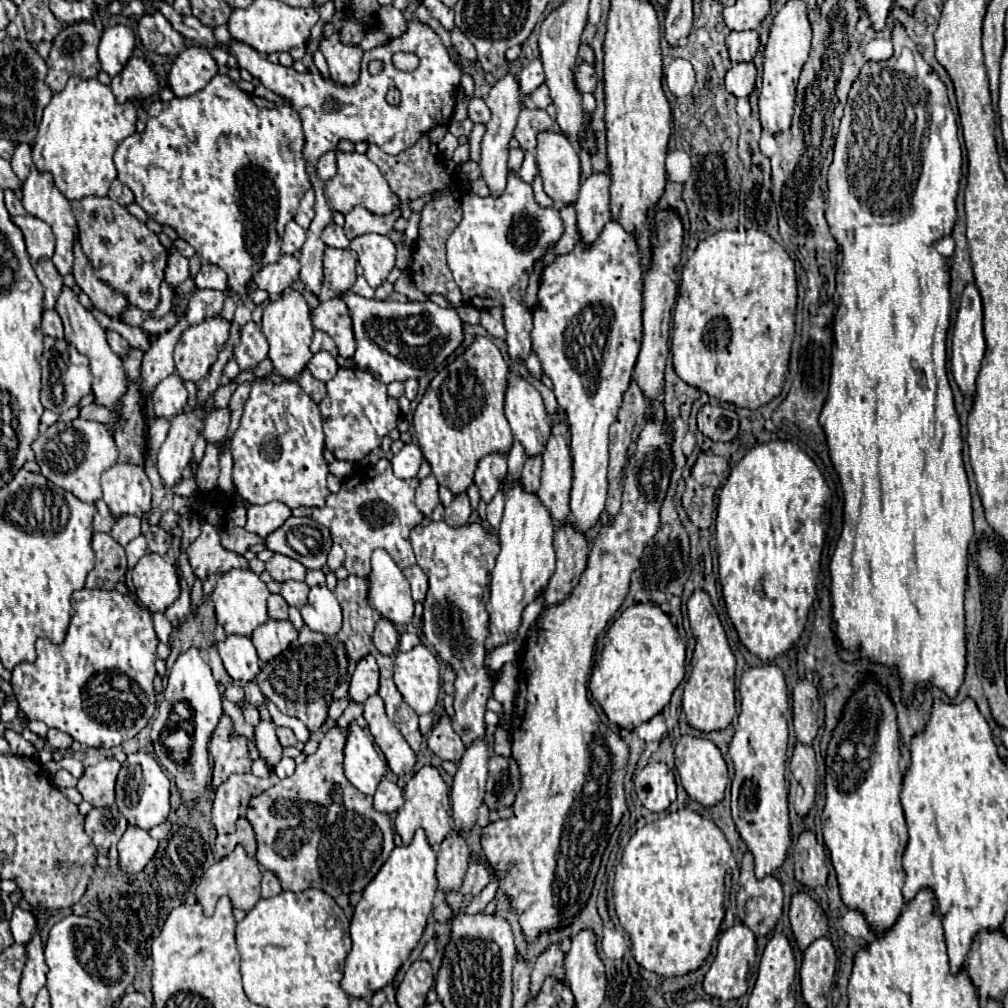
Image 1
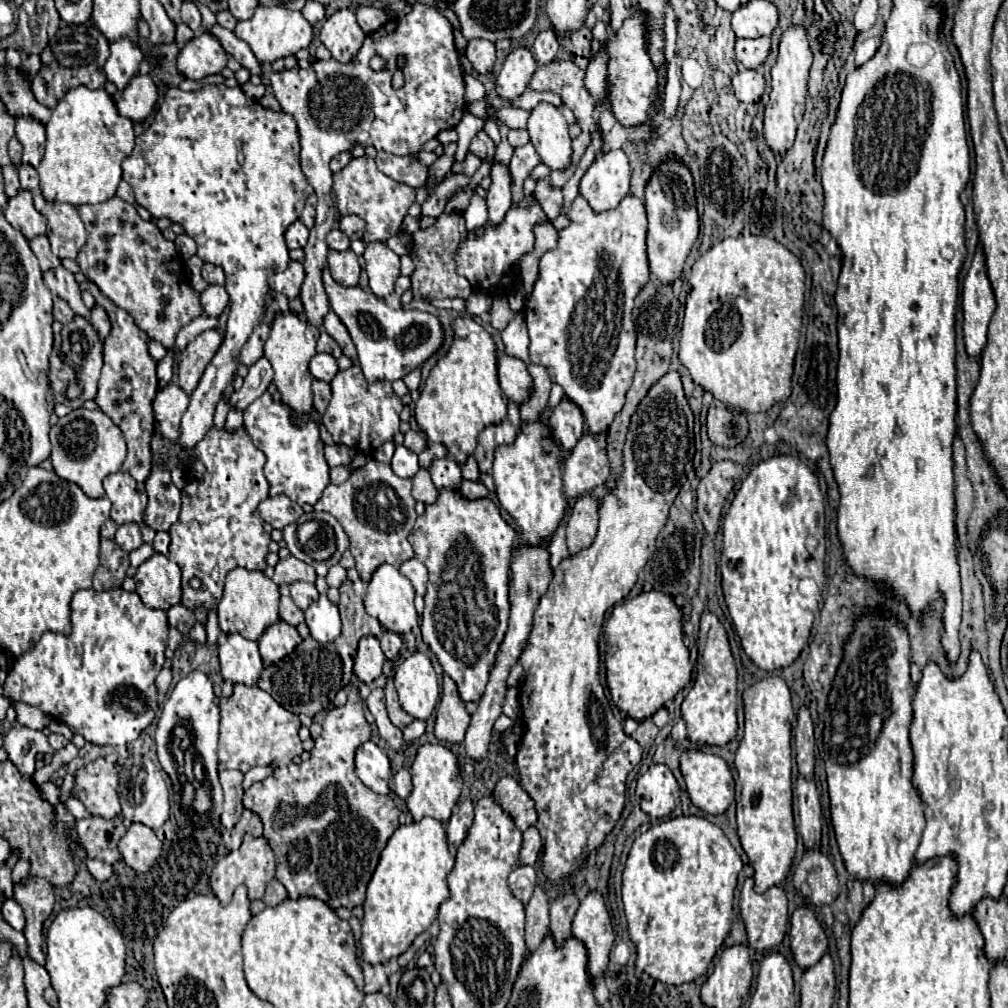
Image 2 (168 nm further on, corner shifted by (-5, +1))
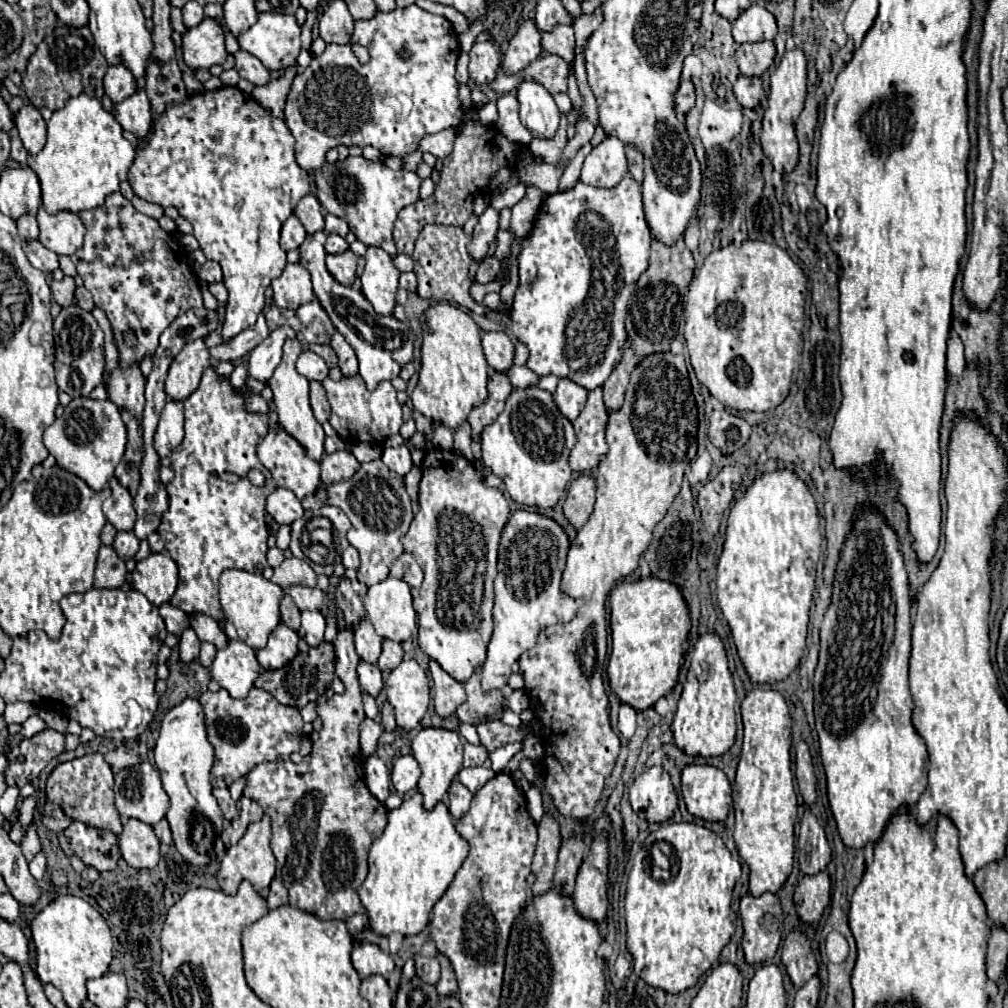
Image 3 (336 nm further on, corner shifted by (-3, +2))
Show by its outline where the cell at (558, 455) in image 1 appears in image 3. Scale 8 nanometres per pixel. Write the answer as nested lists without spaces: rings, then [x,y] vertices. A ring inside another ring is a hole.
[[[564,377],[558,383],[554,401],[556,401],[558,409],[562,411],[562,415],[566,415],[570,421],[574,421],[578,417],[578,411],[582,411],[582,403],[586,403],[586,395],[588,395],[588,391],[584,387],[580,387],[572,379]]]

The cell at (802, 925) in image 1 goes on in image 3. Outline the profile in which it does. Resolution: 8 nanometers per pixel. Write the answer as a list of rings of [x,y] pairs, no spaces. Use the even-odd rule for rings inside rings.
[[[792,931],[786,937],[786,941],[782,945],[782,963],[796,989],[802,987],[818,971],[810,941],[806,939],[806,935],[802,935],[798,931]]]

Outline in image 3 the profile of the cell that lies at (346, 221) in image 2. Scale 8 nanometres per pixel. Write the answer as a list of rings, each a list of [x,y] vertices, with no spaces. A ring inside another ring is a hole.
[[[326,215],[326,225],[324,225],[324,233],[336,233],[340,237],[346,237],[348,235],[348,223],[336,215]]]

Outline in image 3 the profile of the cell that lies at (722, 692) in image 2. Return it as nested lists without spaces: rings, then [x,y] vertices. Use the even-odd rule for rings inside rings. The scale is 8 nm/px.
[[[706,633],[694,645],[694,655],[684,683],[684,691],[672,721],[672,735],[676,745],[686,755],[692,757],[708,759],[708,757],[724,755],[734,745],[736,739],[736,713],[734,713],[736,704],[734,681],[728,669],[728,659],[722,639],[716,633]]]

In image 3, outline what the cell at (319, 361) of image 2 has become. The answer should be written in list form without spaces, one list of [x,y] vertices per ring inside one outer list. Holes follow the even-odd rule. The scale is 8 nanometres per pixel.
[[[306,349],[300,353],[298,361],[296,361],[296,369],[300,375],[304,375],[306,379],[314,379],[314,381],[322,381],[324,377],[328,377],[328,367],[324,363],[324,359],[320,355],[316,355],[314,351]]]

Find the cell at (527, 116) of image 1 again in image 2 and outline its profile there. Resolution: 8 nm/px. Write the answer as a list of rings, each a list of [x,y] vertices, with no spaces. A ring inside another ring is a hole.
[[[492,108],[492,116],[496,120],[500,120],[502,124],[506,124],[508,128],[516,128],[516,130],[526,130],[530,112],[520,110],[520,108]]]

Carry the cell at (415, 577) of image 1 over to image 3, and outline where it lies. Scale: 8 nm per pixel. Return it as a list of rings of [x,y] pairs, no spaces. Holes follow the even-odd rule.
[[[402,553],[394,561],[394,565],[390,569],[390,577],[406,581],[410,587],[420,587],[420,583],[422,583],[422,569],[420,569],[420,565],[416,563],[416,559],[410,553]]]

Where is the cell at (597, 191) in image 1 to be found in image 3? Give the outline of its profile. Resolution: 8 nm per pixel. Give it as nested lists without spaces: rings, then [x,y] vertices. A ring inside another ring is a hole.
[[[608,135],[584,159],[580,179],[594,187],[616,187],[626,171],[628,167],[626,167],[624,143],[618,137]]]

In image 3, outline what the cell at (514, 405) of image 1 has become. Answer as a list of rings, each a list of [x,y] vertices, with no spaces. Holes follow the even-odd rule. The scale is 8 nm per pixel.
[[[484,331],[482,349],[494,371],[508,371],[514,365],[514,343],[504,331]]]

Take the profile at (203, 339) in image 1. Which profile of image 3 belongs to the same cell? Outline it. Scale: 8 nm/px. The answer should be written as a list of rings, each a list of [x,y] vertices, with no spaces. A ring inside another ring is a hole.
[[[202,339],[186,343],[184,349],[174,357],[164,391],[172,401],[184,401],[190,397],[202,379],[204,369],[210,365],[210,353]]]

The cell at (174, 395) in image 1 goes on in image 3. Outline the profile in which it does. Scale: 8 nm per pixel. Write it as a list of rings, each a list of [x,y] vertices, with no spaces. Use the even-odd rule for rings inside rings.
[[[168,401],[160,421],[158,429],[154,433],[154,449],[160,457],[168,457],[184,439],[184,415],[182,415],[182,403],[180,401]]]

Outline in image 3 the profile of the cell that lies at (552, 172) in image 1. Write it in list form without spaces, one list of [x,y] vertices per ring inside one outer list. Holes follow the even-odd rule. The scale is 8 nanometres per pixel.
[[[524,81],[516,91],[520,105],[520,121],[536,137],[552,137],[558,129],[560,111],[552,95],[538,81]]]

